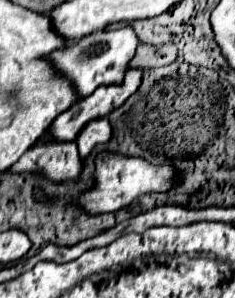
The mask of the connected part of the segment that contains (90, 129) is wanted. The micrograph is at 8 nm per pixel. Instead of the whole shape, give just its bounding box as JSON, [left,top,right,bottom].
[75,117,113,161]

